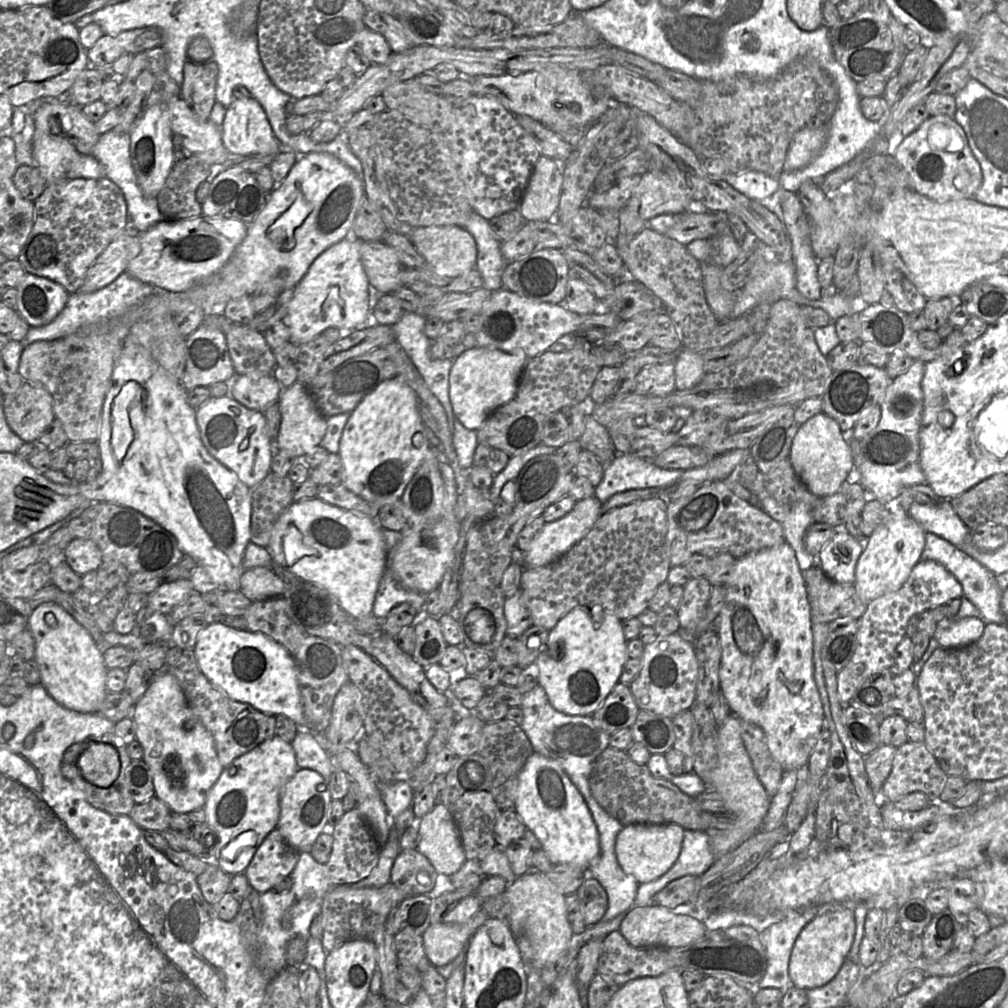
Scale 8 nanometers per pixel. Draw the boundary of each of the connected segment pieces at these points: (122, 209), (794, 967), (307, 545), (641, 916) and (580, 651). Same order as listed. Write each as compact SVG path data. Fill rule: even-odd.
M106 177L66 178L47 184L34 206L34 224L17 260L26 273L52 280L74 294L96 258L128 228L124 194Z
M843 907L817 916L797 937L789 962L791 985L804 990L823 986L831 981L846 961L851 949L856 924L852 907Z
M319 498L293 502L277 519L268 545L274 563L297 577L316 584L336 598L351 617L372 614L373 604L386 567L382 528L369 516L331 505Z
M658 905L632 907L621 922L618 931L634 947L681 947L700 940L708 932L706 926L691 914L680 914L680 910L672 911Z
M588 607L571 610L549 631L547 649L535 661L539 685L562 713L592 716L619 682L627 649L622 621L613 613L600 615L601 620L594 620Z

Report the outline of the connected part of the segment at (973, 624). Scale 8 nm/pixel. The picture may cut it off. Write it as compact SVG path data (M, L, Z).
M979 617L948 619L938 623L934 639L941 648L963 648L983 634L985 622Z

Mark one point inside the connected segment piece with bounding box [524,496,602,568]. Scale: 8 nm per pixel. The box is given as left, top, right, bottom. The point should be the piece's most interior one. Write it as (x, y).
(555, 538)

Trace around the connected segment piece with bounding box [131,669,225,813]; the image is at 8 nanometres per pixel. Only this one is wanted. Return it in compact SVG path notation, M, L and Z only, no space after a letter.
M165 671L155 676L144 695L134 704L131 718L135 723L135 738L143 749L143 761L151 770L155 797L165 803L171 812L189 813L203 808L207 796L222 770L211 733L189 706L178 681Z

